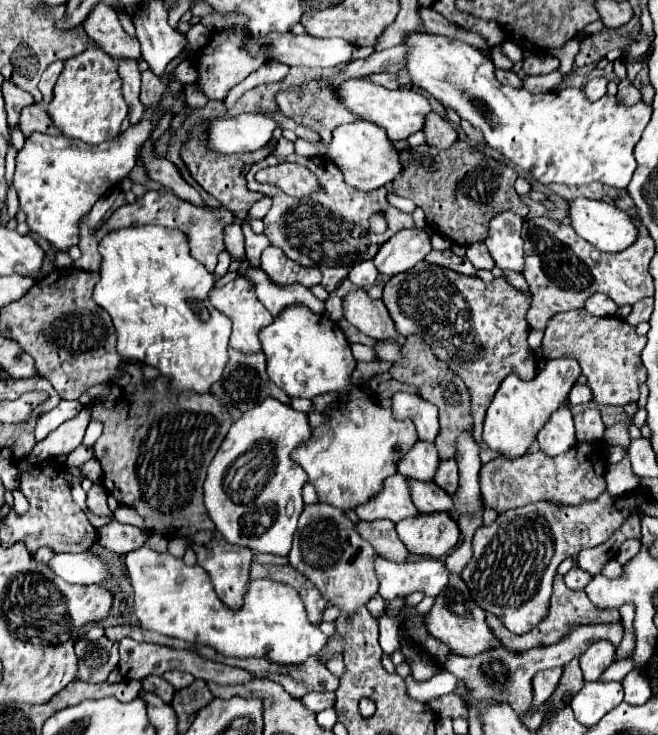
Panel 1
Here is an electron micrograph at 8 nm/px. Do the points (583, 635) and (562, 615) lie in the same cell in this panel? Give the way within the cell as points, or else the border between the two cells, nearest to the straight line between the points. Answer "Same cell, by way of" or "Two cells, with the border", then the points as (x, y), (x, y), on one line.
Two cells, with the border (574, 627), (578, 624), (590, 625), (621, 621)

